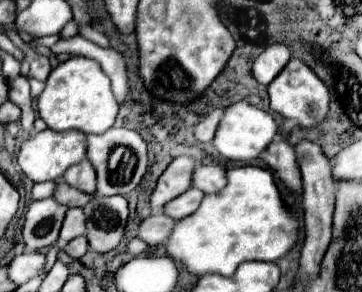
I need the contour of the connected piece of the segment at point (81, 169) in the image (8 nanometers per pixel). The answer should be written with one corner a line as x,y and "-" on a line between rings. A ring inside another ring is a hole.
82,160
80,164
74,164
64,172
64,182
80,188
82,192
94,192
96,190
96,170
88,160

